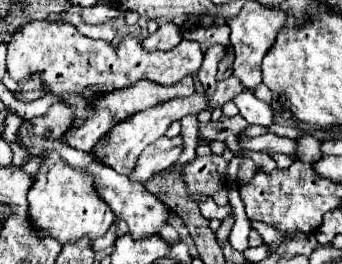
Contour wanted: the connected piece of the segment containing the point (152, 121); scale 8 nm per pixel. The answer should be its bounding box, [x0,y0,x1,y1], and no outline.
[94,77,246,175]

